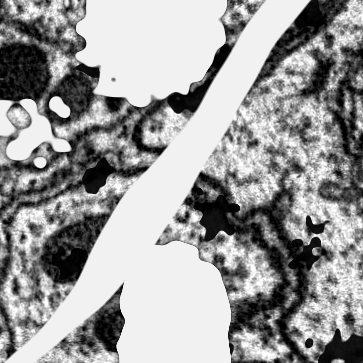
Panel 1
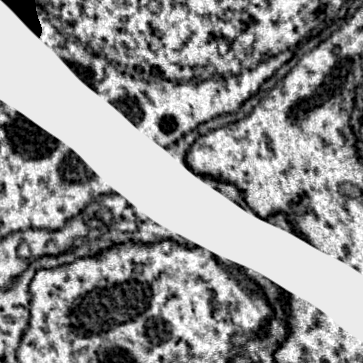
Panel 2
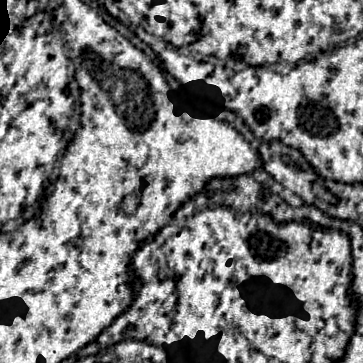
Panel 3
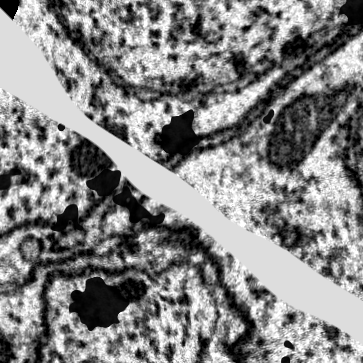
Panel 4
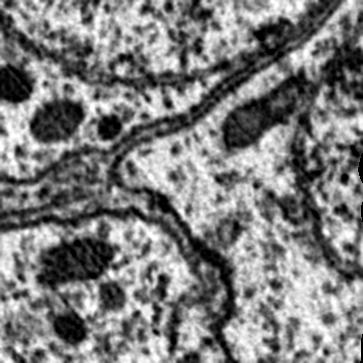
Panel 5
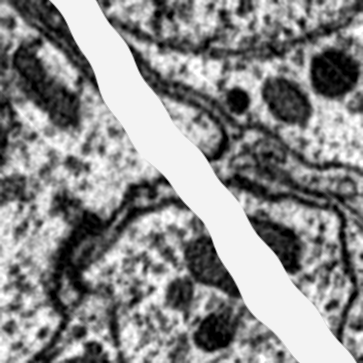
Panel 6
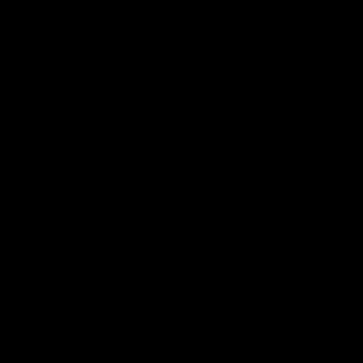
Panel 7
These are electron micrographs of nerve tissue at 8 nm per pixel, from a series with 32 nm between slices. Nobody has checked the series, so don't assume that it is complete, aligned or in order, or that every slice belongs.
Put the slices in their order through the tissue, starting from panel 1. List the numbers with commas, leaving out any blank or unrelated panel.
1, 2, 6, 5, 3, 4

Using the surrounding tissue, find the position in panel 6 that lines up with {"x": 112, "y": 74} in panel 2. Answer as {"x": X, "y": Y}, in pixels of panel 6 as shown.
{"x": 292, "y": 54}

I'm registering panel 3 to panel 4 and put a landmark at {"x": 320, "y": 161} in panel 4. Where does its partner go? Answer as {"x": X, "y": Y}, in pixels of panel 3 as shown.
{"x": 107, "y": 129}

